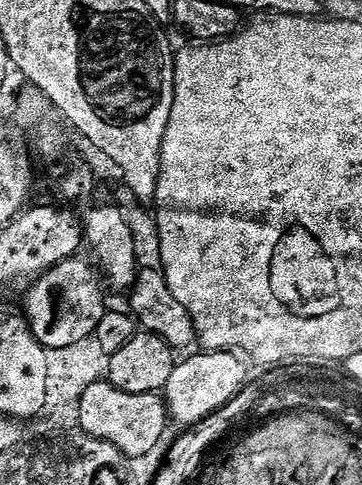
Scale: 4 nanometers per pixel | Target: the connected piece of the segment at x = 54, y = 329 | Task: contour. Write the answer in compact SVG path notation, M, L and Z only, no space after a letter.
M81 255L67 258L63 263L51 267L51 271L44 273L24 290L23 316L35 339L46 349L71 347L71 343L79 343L79 339L94 336L99 327L99 319L103 319L107 312L102 278L98 270L92 264L89 266L83 258Z

